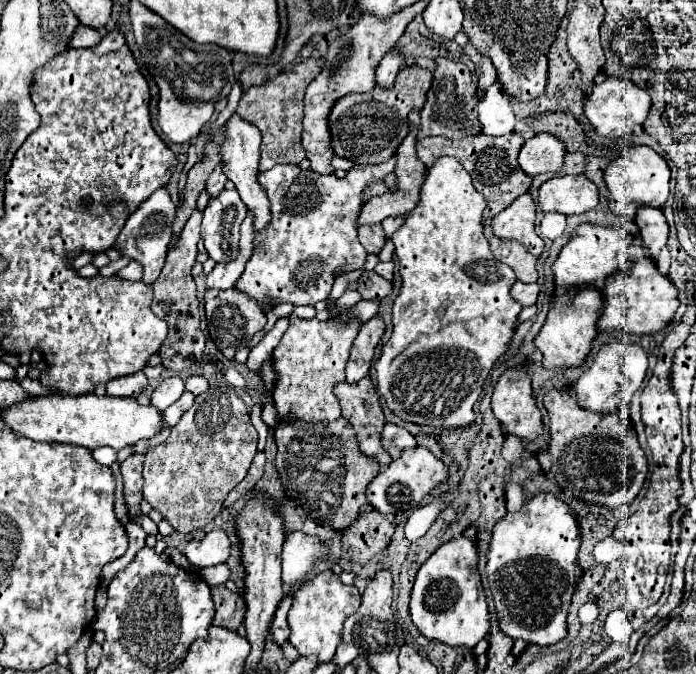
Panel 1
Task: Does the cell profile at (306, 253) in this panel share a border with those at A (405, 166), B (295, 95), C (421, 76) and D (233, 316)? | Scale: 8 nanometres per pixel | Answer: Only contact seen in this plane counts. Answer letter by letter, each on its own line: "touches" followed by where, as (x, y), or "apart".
A: touches (358, 214)
B: touches (278, 164)
C: touches (375, 163)
D: touches (249, 296)

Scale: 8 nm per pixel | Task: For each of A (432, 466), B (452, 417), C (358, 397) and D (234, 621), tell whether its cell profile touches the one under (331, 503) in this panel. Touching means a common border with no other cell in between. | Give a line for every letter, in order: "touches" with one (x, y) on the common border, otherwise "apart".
A: touches (370, 482)
B: apart
C: touches (358, 441)
D: apart

